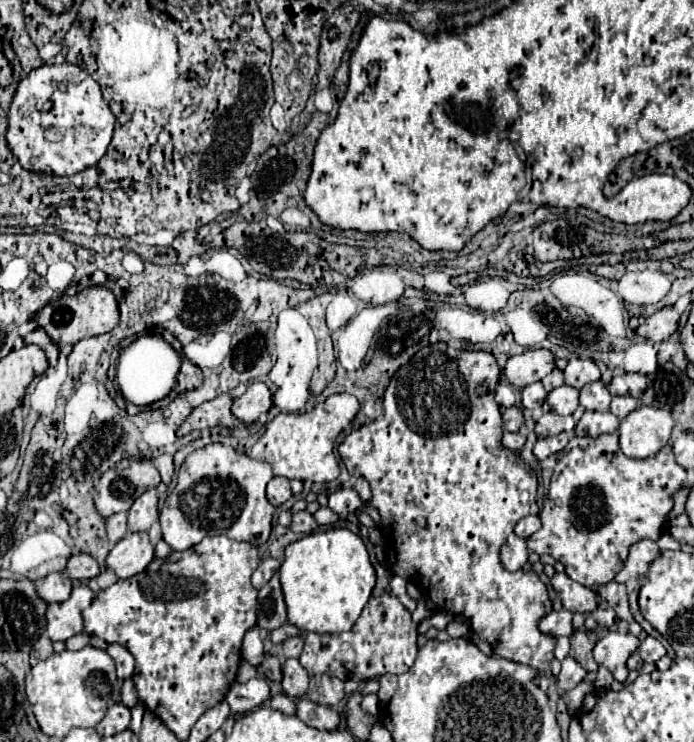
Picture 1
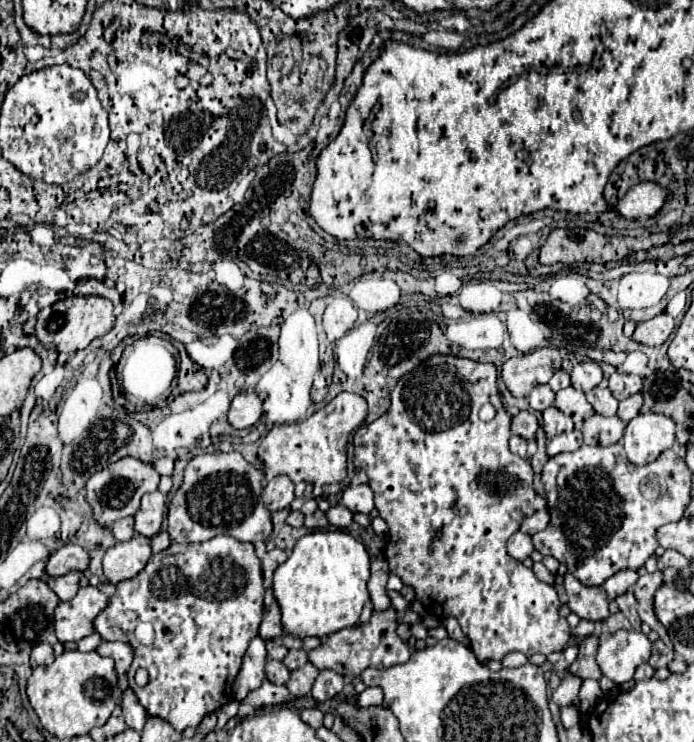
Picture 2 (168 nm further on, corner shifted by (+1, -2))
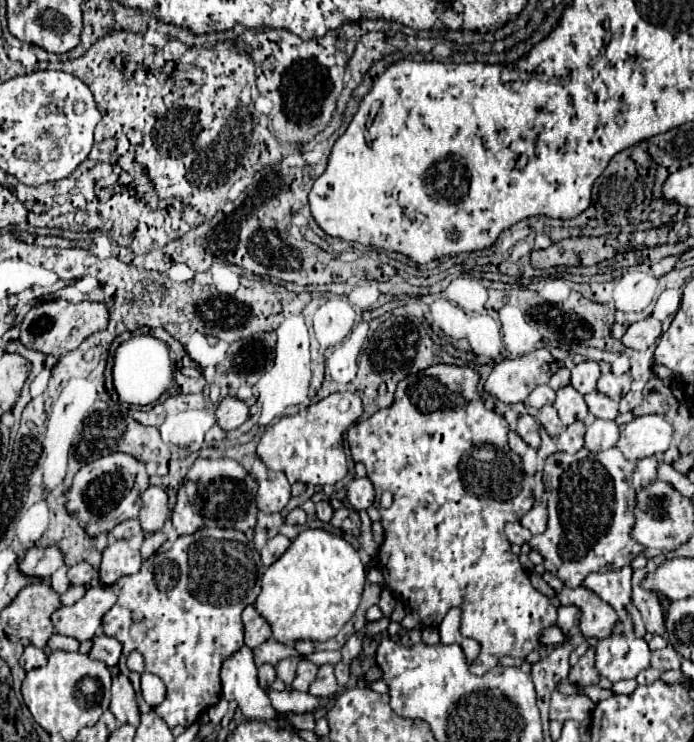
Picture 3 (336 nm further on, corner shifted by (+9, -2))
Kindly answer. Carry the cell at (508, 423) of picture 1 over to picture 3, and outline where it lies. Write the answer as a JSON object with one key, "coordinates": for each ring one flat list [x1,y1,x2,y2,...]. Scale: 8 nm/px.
{"coordinates":[[520,415,518,417,518,425,514,429,532,449,540,447,540,435,538,435,538,425,530,415]]}

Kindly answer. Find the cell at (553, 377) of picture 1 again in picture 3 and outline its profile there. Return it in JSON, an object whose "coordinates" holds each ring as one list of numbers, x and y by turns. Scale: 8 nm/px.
{"coordinates":[[560,367,552,377,550,377,550,381,548,381,548,385,554,389,554,391,558,391,560,387,566,387,570,383,570,371,566,369,566,367]]}

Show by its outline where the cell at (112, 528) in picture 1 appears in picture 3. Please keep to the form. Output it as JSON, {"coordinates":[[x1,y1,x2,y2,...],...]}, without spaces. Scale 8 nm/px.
{"coordinates":[[128,519,128,521,118,523,110,533,112,533,116,539,130,539,132,535,140,533,140,523,138,523,138,519]]}

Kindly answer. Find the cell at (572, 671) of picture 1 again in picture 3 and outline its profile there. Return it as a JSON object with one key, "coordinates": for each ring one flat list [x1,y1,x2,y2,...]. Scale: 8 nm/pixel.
{"coordinates":[[554,691,550,699,550,719,584,721,592,715,594,707,596,705,586,695,562,695,560,691]]}

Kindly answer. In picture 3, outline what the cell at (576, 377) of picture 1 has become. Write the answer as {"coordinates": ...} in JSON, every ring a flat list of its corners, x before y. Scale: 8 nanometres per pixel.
{"coordinates":[[582,361,582,363,578,363,578,365,572,369,570,385,572,385,578,393,586,395,586,393,590,393,590,391,596,389,598,377,600,377,600,367,598,367,598,363,596,363,596,361]]}

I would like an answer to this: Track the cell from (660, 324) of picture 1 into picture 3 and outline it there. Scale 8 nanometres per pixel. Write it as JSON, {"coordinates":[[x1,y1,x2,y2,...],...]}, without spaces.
{"coordinates":[[648,317,648,319,642,319,642,321,636,321,628,327,626,335,622,337,622,343,626,347,632,347,632,349,638,349,638,351,644,351,648,349,650,345,656,343,656,339,660,337,660,321,654,319,654,317]]}

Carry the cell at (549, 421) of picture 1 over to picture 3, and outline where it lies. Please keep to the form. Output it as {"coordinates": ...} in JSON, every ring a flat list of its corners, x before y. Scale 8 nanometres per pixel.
{"coordinates":[[542,407,542,409,538,411,538,421,542,423,542,427,546,429,546,433,548,433,550,437,558,435,558,433,563,430,562,421,560,421,560,417,558,417,558,413,556,413,554,407]]}

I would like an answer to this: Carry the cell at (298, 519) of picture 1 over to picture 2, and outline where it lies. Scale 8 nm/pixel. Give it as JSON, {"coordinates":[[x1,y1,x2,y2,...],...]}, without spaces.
{"coordinates":[[316,509,316,513,314,513,314,515,308,515,308,517,306,517,304,527,312,529,312,531,314,531,314,529,324,529,324,527,328,527,326,513,324,513,324,511,320,511,320,509]]}

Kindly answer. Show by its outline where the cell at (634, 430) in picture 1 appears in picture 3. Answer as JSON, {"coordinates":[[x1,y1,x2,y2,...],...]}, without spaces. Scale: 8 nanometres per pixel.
{"coordinates":[[644,415,632,419,620,433,618,449,626,459,644,459,668,449,672,425,662,415]]}

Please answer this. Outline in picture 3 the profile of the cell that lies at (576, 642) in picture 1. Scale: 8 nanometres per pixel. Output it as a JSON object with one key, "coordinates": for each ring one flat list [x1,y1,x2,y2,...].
{"coordinates":[[588,647,588,651,572,665,568,679,576,685,596,685,600,681,600,675,594,667,594,647]]}

